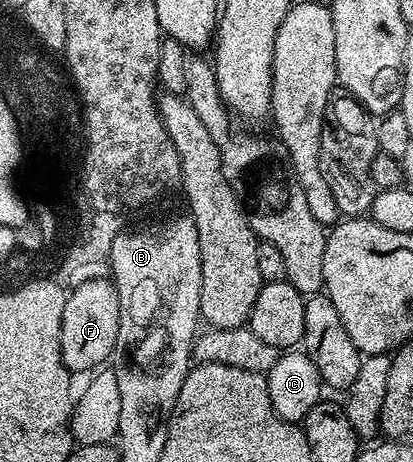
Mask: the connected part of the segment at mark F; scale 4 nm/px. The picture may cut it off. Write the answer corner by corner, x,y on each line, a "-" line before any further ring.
110,277
87,280
80,287
72,289
65,300
65,312
61,316
61,356
68,370
91,370
102,367
103,362
112,357
117,344
117,328
119,327
119,297
114,281

